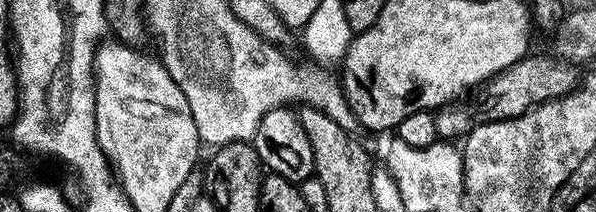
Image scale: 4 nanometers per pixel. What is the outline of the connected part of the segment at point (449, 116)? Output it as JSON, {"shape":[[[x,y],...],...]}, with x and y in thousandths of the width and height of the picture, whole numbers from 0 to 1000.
{"shape":[[[889,255],[886,269],[871,283],[864,307],[839,335],[829,373],[817,377],[799,453],[799,462],[802,458],[800,486],[768,476],[738,509],[727,552],[735,660],[767,665],[772,637],[785,642],[794,604],[805,580],[862,561],[878,533],[893,524],[908,486],[921,486],[926,467],[943,467],[948,448],[953,448],[970,406],[970,321],[946,278],[916,259]]]}

